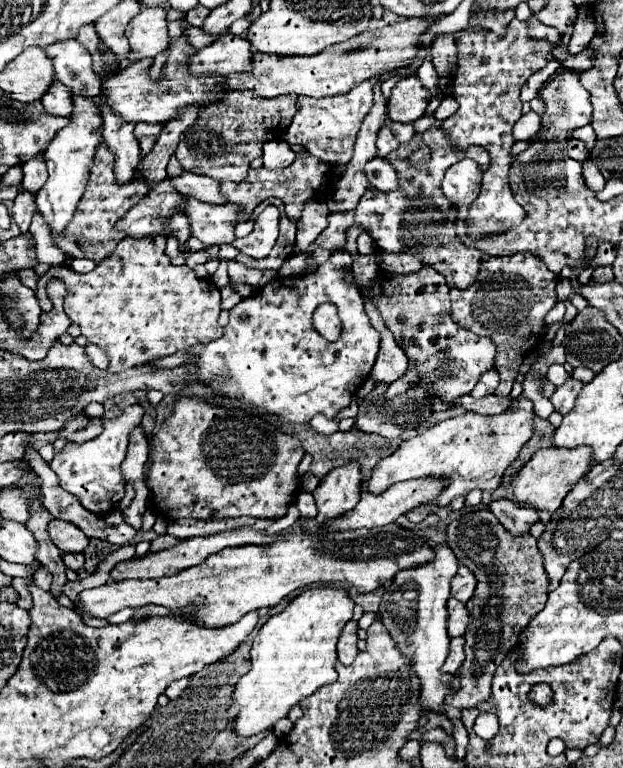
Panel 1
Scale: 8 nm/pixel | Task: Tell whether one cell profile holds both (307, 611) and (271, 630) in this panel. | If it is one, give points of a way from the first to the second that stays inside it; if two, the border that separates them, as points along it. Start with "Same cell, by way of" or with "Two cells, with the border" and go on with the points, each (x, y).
Same cell, by way of (292, 632)

